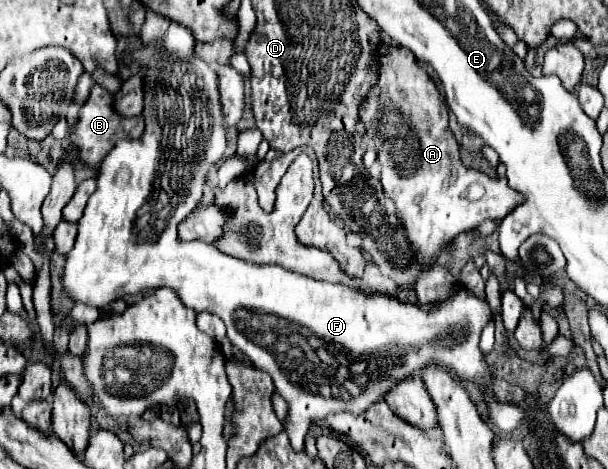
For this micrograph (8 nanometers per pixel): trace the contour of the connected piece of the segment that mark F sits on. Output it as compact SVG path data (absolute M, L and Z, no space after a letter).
M171 23L165 39L133 53L133 61L145 67L143 117L147 129L141 139L119 141L103 159L97 177L97 191L87 201L83 217L79 219L75 247L65 255L67 263L61 279L65 293L77 303L101 309L103 305L127 295L169 287L187 307L219 315L225 321L231 343L241 349L255 367L273 377L277 393L287 401L283 429L295 451L303 449L305 433L313 421L325 419L331 413L351 413L355 417L363 415L397 383L409 379L411 375L421 375L421 371L429 365L441 365L451 369L457 379L477 383L483 391L489 419L501 433L511 433L521 423L531 419L529 411L499 403L493 393L493 367L485 361L485 355L479 349L481 331L493 321L493 311L487 299L479 299L465 285L453 285L451 299L445 299L441 305L419 307L389 293L365 293L343 283L315 281L279 265L255 265L223 255L209 243L179 239L179 219L183 219L201 199L205 175L225 153L225 129L215 71L201 59L193 57L193 45L195 37L191 31L179 23Z

